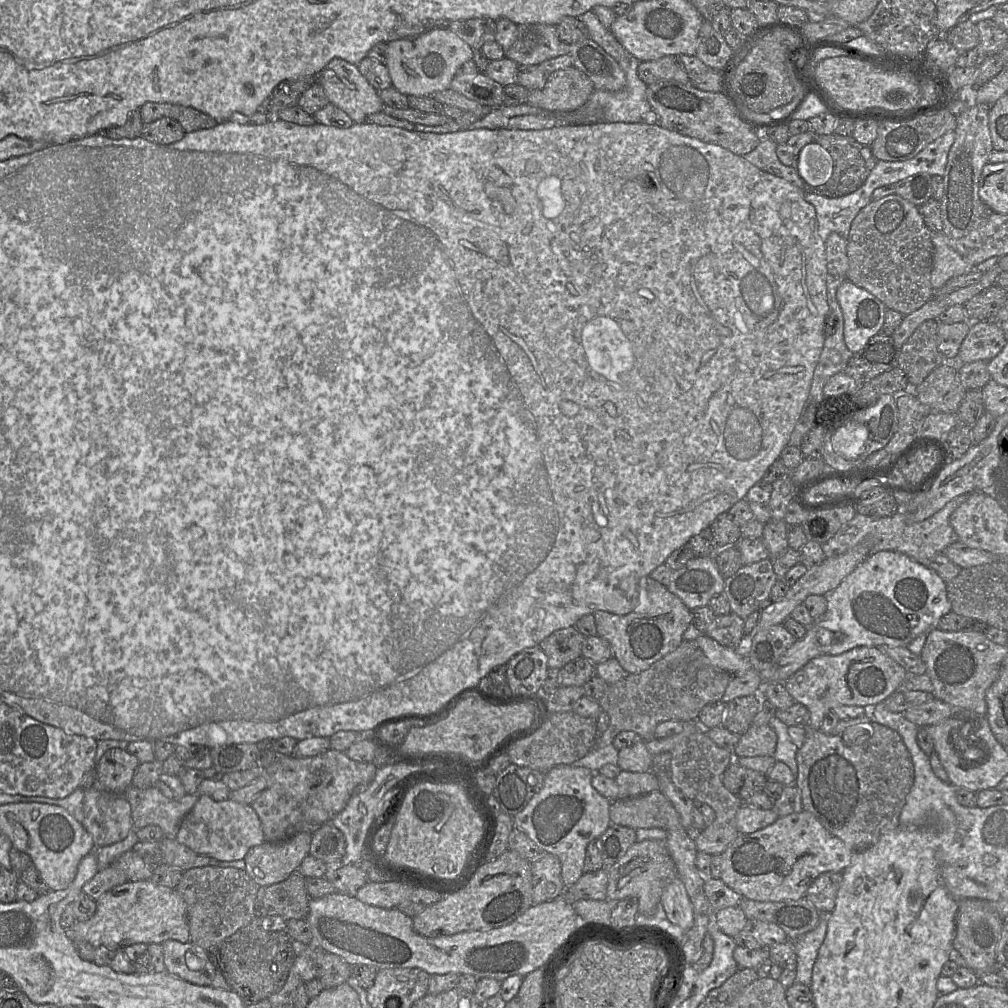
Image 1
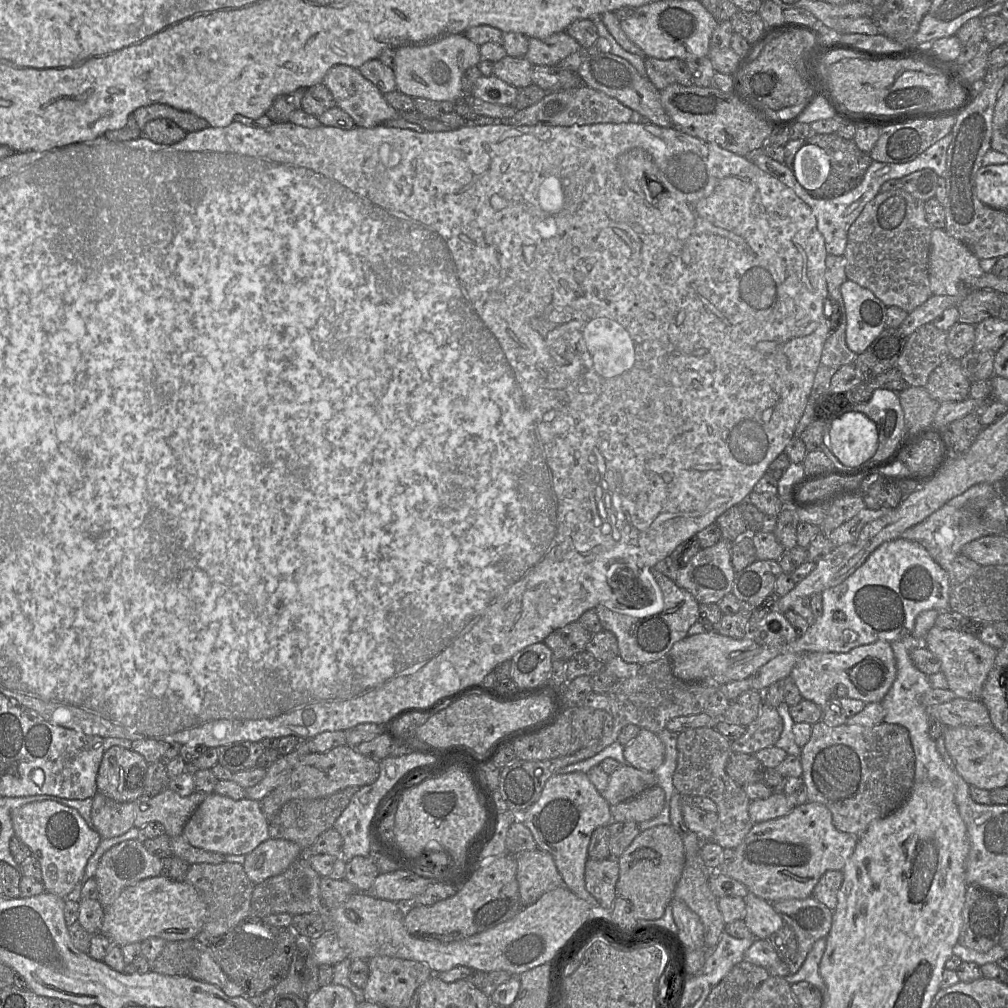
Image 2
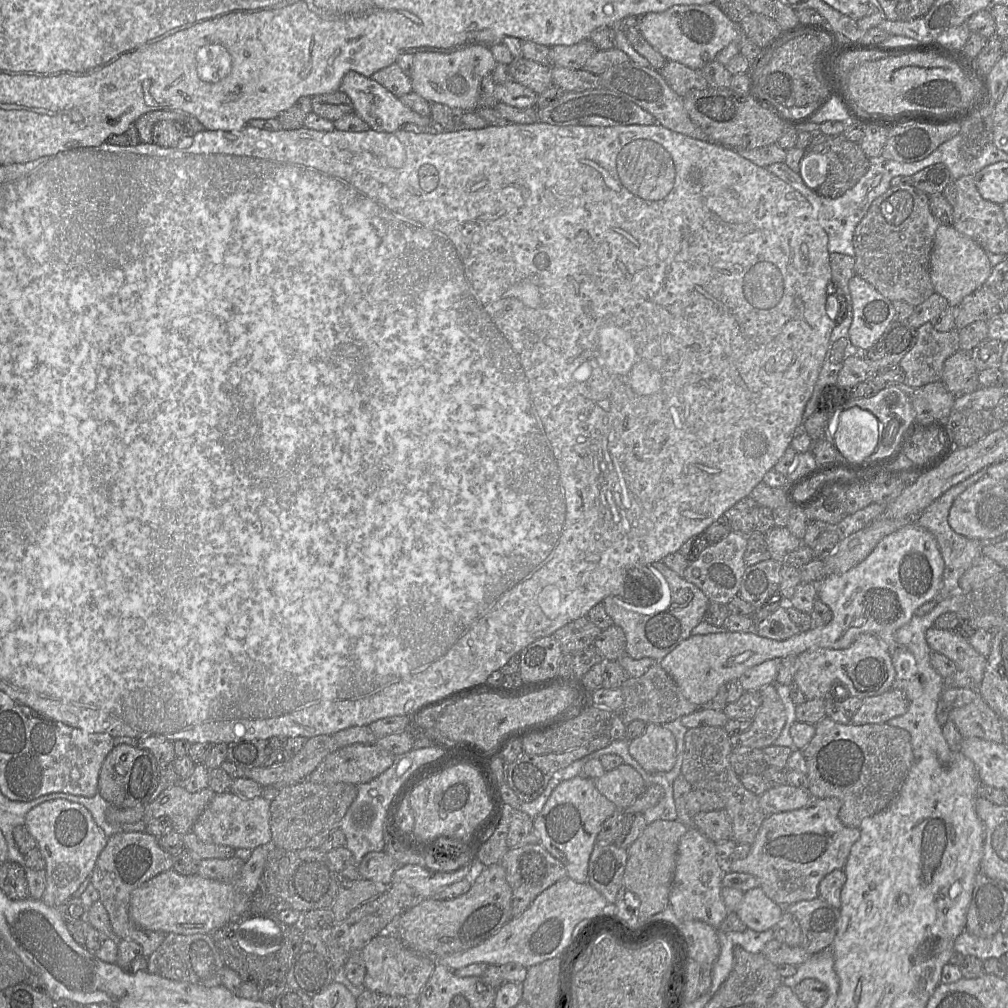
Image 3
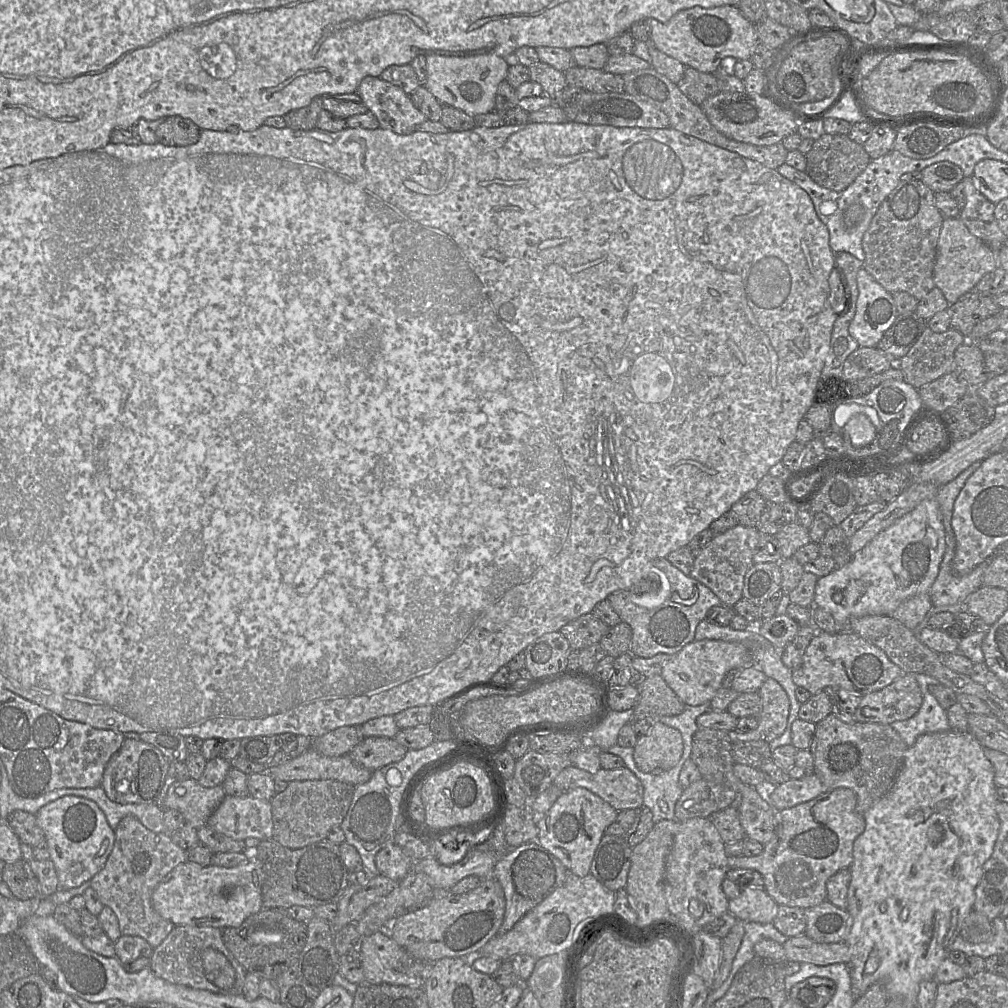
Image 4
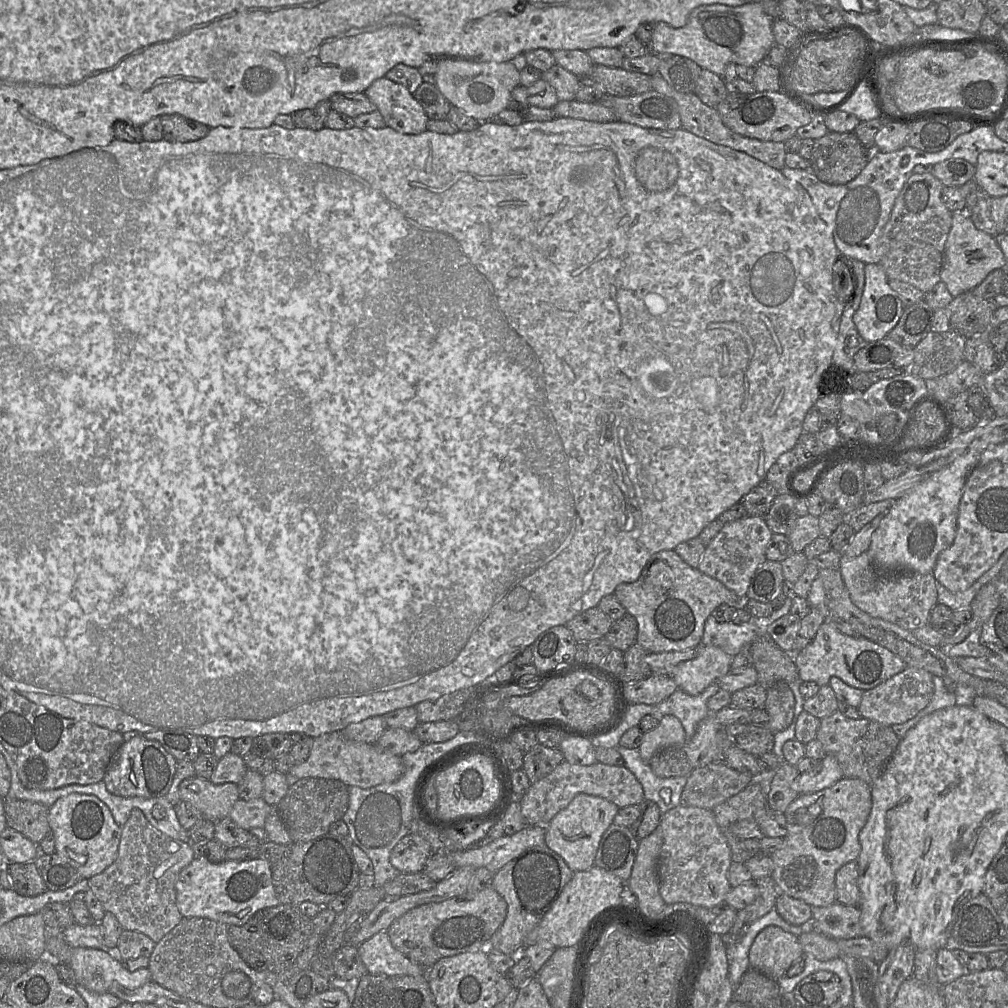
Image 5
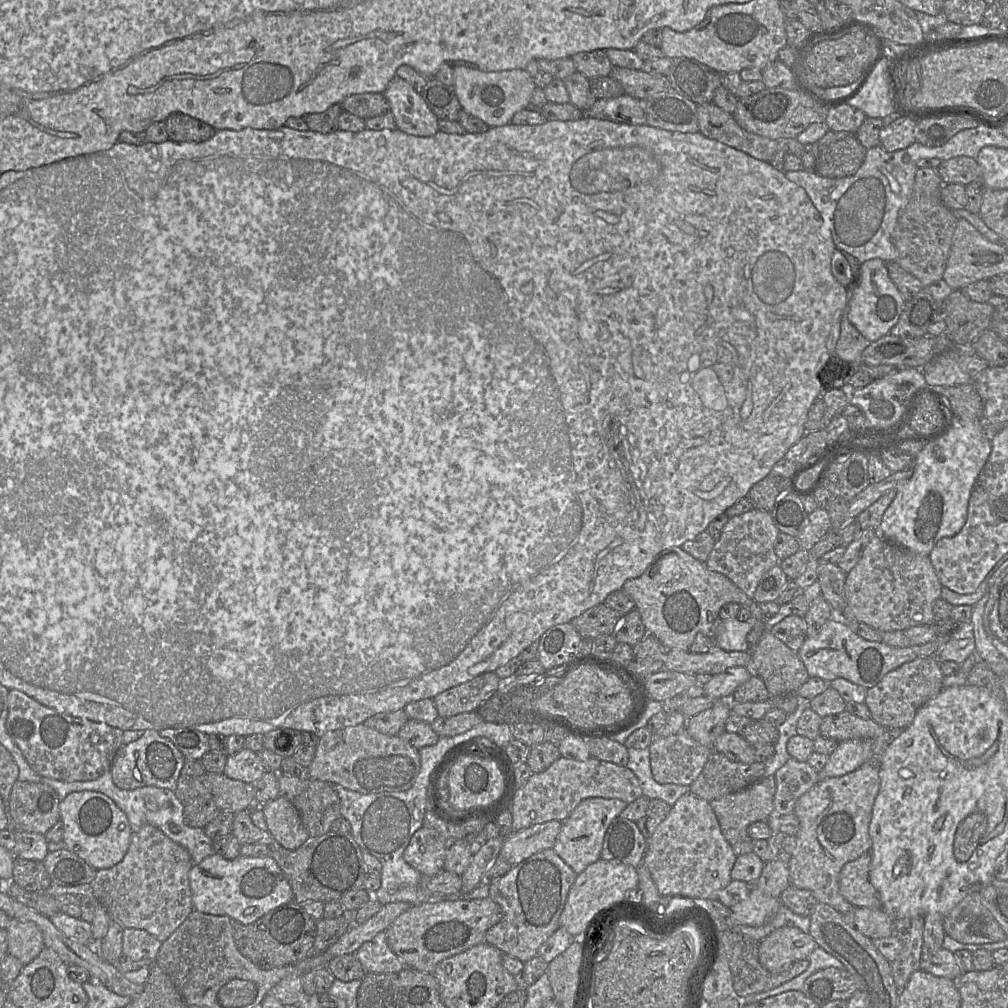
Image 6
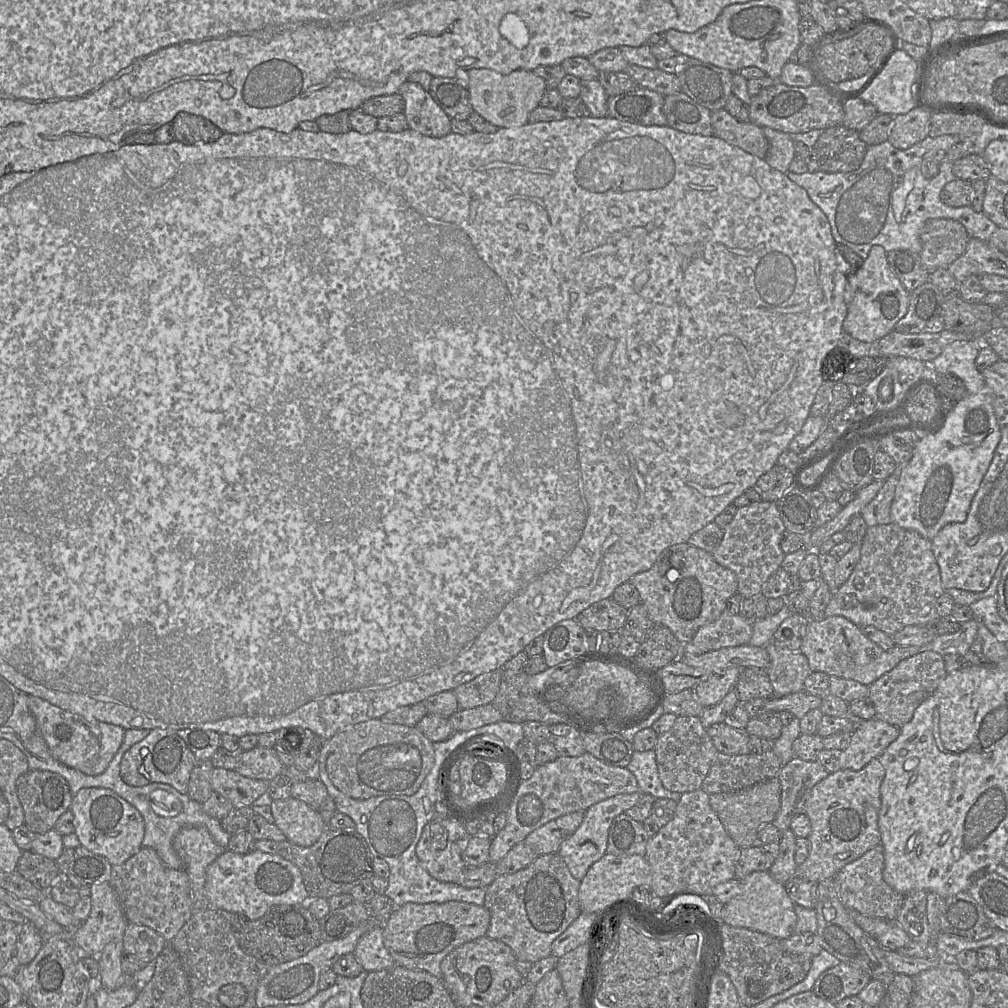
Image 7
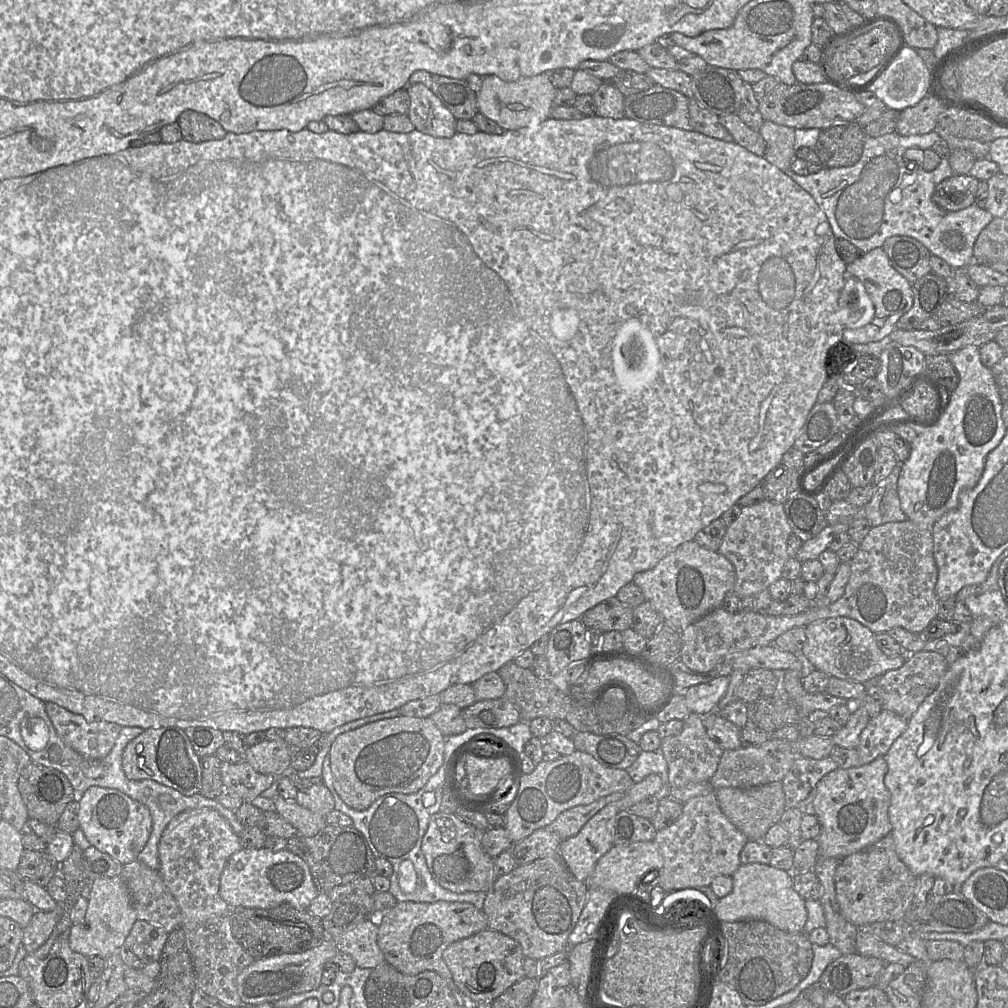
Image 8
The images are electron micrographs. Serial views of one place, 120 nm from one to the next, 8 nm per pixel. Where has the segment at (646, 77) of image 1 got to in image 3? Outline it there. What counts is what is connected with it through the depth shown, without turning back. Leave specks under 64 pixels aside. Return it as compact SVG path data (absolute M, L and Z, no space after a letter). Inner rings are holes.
M667 60L657 71L673 91L682 97L691 90L703 90L709 87L700 70L691 69L676 61Z

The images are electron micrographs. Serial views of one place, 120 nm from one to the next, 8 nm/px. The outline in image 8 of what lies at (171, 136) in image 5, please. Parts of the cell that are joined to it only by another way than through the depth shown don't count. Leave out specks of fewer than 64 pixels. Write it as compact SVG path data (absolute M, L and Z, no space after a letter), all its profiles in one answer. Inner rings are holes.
M203 101L202 110L187 110L180 113L177 123L182 132L182 139L189 142L212 141L226 136L227 130L214 124L208 117L208 104Z

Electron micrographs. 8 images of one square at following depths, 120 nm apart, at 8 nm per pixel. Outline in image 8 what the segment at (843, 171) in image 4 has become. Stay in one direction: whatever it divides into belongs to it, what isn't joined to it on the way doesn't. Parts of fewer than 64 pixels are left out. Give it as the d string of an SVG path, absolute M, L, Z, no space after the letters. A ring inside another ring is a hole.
M857 121L820 129L813 147L823 168L851 167L861 158L866 134Z

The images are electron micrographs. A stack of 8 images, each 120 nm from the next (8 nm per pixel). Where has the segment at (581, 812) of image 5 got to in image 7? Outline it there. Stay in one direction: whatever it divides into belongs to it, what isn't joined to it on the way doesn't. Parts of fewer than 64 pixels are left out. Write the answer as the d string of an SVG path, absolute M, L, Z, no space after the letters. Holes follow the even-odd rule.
M641 791L629 794L617 794L590 806L584 812L584 818L576 831L559 846L558 853L566 863L572 876L581 880L589 867L598 861L606 852L608 832L616 816L633 807L642 796Z

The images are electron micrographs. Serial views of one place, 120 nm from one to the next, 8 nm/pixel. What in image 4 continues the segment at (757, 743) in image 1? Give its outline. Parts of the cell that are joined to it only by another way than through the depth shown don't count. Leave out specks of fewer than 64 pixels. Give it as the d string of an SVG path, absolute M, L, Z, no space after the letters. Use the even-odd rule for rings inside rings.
M766 678L759 689L762 700L760 721L756 729L748 732L729 731L732 742L763 740L768 743L780 737L787 726L790 700L784 688L773 678Z

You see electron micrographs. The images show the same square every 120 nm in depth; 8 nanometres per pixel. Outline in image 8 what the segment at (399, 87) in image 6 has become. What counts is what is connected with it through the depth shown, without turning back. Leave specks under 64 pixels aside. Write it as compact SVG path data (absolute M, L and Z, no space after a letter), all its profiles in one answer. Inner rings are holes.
M423 84L408 85L409 118L420 133L450 138L456 131L457 119L434 92Z

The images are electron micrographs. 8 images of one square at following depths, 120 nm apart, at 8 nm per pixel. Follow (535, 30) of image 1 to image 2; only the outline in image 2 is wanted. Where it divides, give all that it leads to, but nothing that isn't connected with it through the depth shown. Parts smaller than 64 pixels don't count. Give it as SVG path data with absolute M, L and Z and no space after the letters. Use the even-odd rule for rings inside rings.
M561 31L544 39L529 37L525 58L533 65L557 65L581 49L581 45L573 37Z

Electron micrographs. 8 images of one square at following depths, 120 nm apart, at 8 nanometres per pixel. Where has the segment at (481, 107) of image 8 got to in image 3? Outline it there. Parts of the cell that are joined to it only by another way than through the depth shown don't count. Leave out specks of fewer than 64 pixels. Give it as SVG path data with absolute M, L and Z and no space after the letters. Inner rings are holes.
M468 44L449 52L420 51L414 53L409 73L412 91L430 103L441 103L462 110L476 110L481 80L491 75L497 61L484 44Z

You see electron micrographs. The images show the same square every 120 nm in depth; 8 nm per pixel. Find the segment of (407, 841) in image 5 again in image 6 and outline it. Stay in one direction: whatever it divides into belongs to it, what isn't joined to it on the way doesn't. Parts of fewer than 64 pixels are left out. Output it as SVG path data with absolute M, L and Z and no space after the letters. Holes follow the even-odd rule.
M421 827L412 835L403 858L424 877L432 877L444 870L448 842L438 831Z

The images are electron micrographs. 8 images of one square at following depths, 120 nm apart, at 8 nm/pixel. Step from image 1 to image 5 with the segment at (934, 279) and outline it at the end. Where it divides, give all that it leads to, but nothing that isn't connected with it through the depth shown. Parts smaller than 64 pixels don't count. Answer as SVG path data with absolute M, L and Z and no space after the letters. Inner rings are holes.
M952 212L952 225L943 252L940 278L955 297L971 291L995 269L1003 269L1005 256L994 236L975 227L967 212Z

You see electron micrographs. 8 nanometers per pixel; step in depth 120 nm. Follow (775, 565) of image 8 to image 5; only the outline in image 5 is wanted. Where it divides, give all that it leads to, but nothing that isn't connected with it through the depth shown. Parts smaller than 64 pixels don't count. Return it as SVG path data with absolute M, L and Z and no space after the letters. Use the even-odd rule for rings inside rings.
M745 516L727 522L706 546L697 569L721 582L726 588L736 593L738 597L746 598L756 570L767 561L766 548L772 534L763 517Z

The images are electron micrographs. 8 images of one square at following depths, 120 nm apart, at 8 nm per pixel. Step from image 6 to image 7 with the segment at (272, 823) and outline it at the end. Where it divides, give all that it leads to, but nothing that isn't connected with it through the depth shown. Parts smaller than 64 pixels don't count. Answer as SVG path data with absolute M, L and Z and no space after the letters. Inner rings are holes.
M293 797L273 800L270 807L273 824L283 832L289 842L298 846L313 845L326 828L318 810L301 800Z

